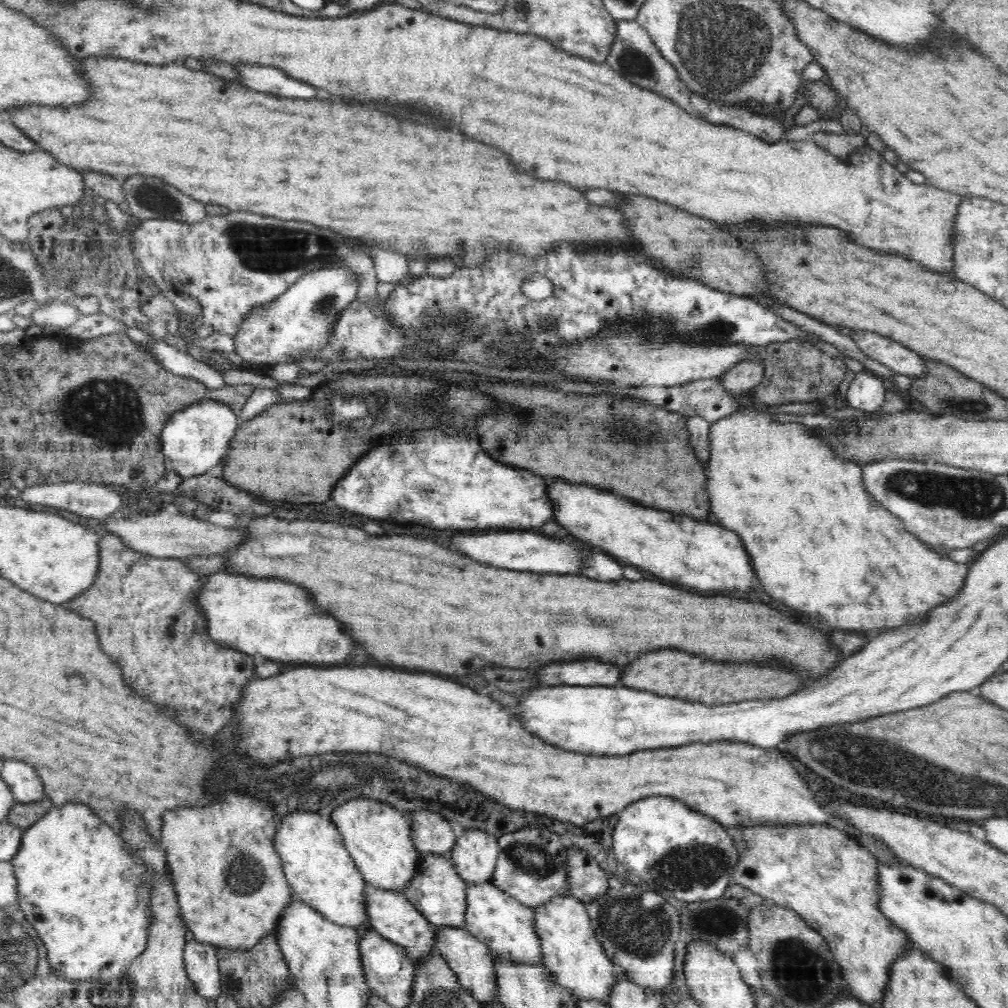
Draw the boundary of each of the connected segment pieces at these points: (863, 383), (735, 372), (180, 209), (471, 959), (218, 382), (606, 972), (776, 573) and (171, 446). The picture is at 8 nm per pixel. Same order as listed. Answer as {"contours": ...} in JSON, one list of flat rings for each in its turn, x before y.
{"contours":[[[862,370,850,382,845,400,865,413,879,412,885,404,886,388,881,377]],[[750,357,732,366,720,376,720,381,730,394,746,394,760,384,764,374,764,365,760,359]],[[136,176,124,184,129,213,143,220,172,218,178,222,200,222,206,218,204,204,192,200,160,178]],[[435,925,434,942,448,966,457,974,458,982,462,988,469,990,479,1003,493,1004,496,1001,498,983,496,982,493,956,490,954,488,945,470,934,466,928]],[[162,340,147,344,139,343,139,346,152,353,162,367,176,375,194,378,211,389,219,389,225,385,220,371,210,367,210,364,194,359,188,353,181,352,174,346,169,346]],[[571,895,555,897,534,910,536,933,542,941,542,964,554,980,573,994,575,1000,597,1000,607,1003,618,976,617,966,608,958,602,943,596,939,586,905]],[[754,406,742,407,732,414,730,418,714,421,709,430,709,459,706,464,707,471,707,495,710,503,710,512,714,512,718,524,724,528,730,528,738,532,738,536,744,542,744,548,748,556,752,558,754,570,758,574,758,580,766,588,766,592,780,600,786,602,788,606,796,610,806,610,810,614,820,614,830,626,842,628,842,630,858,630,858,632,872,632,878,628,898,628,902,624,918,624,926,620,926,612,932,610,936,604,942,604,957,595,965,584,966,575,969,573,969,563,960,563,956,557,950,553,940,555,932,549,928,549,928,544,920,540,915,534,905,529,900,518,894,513,886,510,872,494,866,491,862,485,862,467,860,465,844,461,838,457,838,453,832,451,830,443,822,439,822,435,814,430,800,424,780,423,775,418,776,414,770,414,766,410,756,410]],[[201,401,182,408,166,422,160,434,160,449,172,461,174,472,184,478,197,477,222,462,238,426,231,406,220,401]]]}

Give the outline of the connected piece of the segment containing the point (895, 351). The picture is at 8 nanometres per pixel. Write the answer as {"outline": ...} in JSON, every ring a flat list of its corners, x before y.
{"outline":[[853,330,851,337,870,359,912,379,926,374,925,358,894,339,867,330]]}

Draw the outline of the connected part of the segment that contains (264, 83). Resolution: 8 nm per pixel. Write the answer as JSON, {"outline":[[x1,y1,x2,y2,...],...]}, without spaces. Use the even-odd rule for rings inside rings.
{"outline":[[234,66,238,71,240,83,246,85,252,90,258,92,268,92,268,94,276,94,276,96,286,96,286,98,304,98,304,100,312,100,316,98,316,88,306,84,306,82,286,76,279,68,272,66]]}

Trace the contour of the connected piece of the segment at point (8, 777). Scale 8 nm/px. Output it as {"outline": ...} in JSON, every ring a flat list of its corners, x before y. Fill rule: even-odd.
{"outline":[[3,759,4,767,1,778,9,786,9,790,17,803,30,804,38,802,46,796,42,782,34,767,16,759]]}

